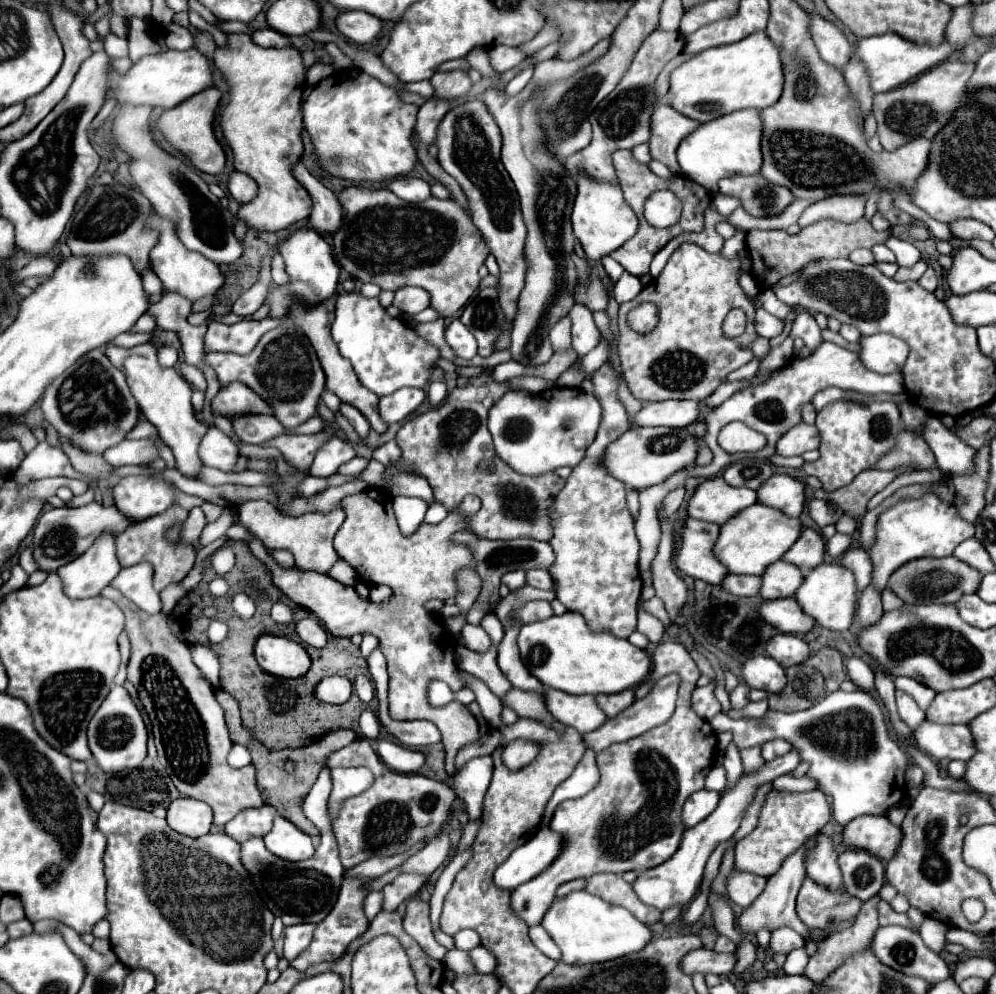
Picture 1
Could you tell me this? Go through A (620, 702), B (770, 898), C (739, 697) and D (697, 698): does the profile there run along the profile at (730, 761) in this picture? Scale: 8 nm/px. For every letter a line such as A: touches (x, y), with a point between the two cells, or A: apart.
A: apart
B: apart
C: apart
D: apart

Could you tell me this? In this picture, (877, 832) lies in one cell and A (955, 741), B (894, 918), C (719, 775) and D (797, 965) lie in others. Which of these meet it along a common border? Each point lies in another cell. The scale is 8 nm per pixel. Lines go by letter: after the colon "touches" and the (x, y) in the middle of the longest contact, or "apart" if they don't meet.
A: apart
B: apart
C: apart
D: apart

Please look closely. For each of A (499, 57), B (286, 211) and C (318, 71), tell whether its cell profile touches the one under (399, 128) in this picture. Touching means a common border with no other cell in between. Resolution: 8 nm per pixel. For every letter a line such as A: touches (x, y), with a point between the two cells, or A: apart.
A: apart
B: touches (301, 115)
C: touches (323, 78)

